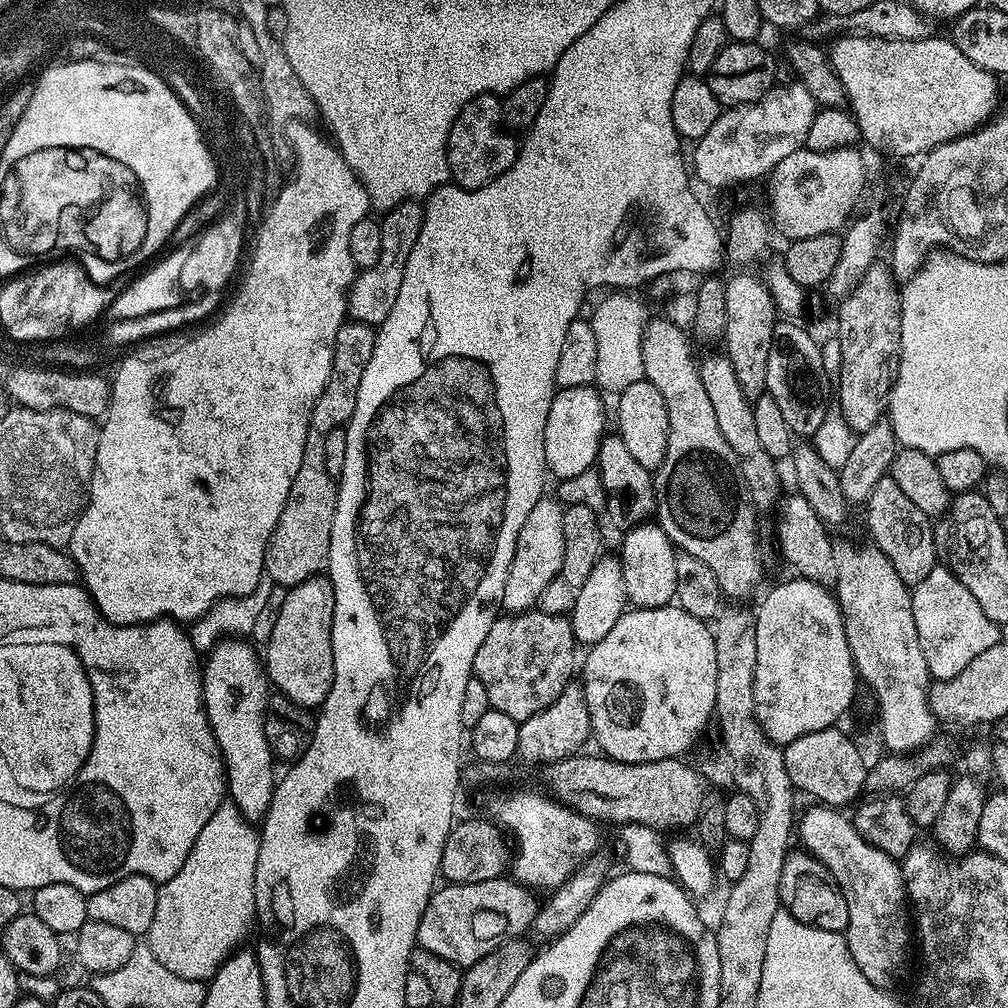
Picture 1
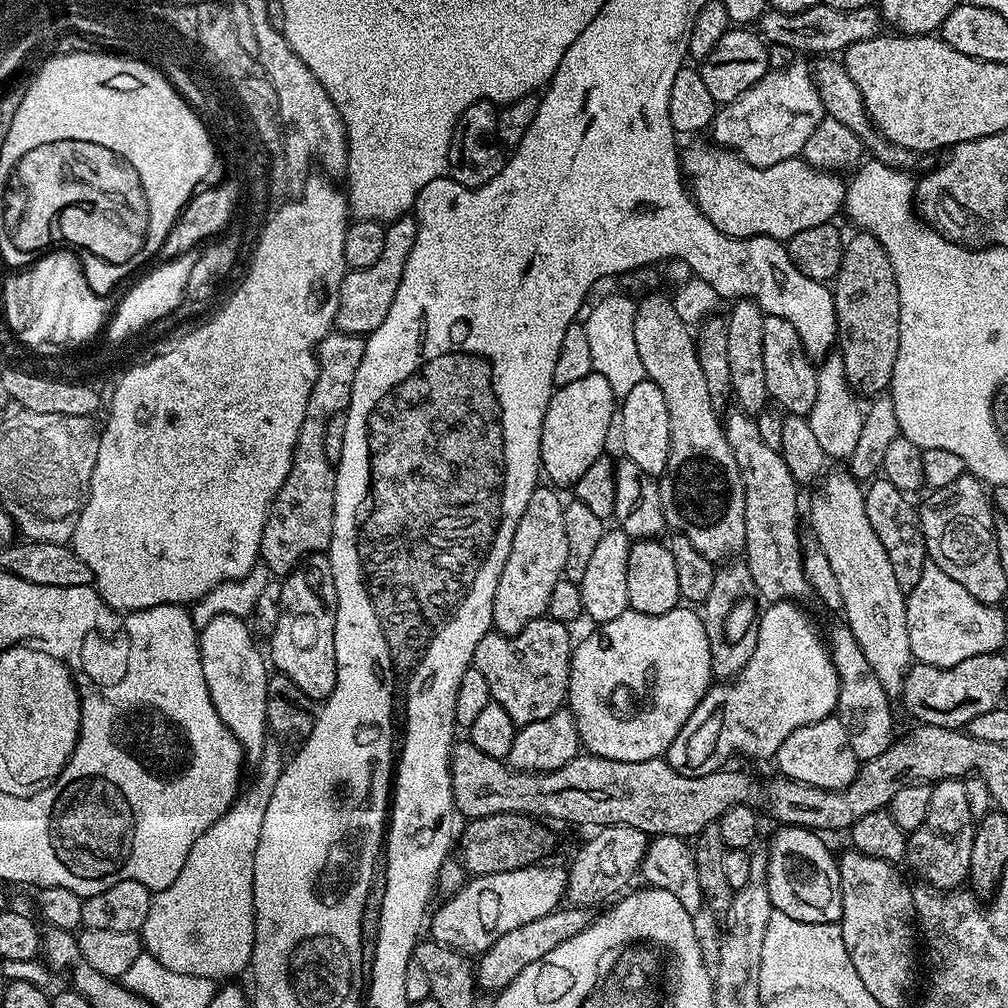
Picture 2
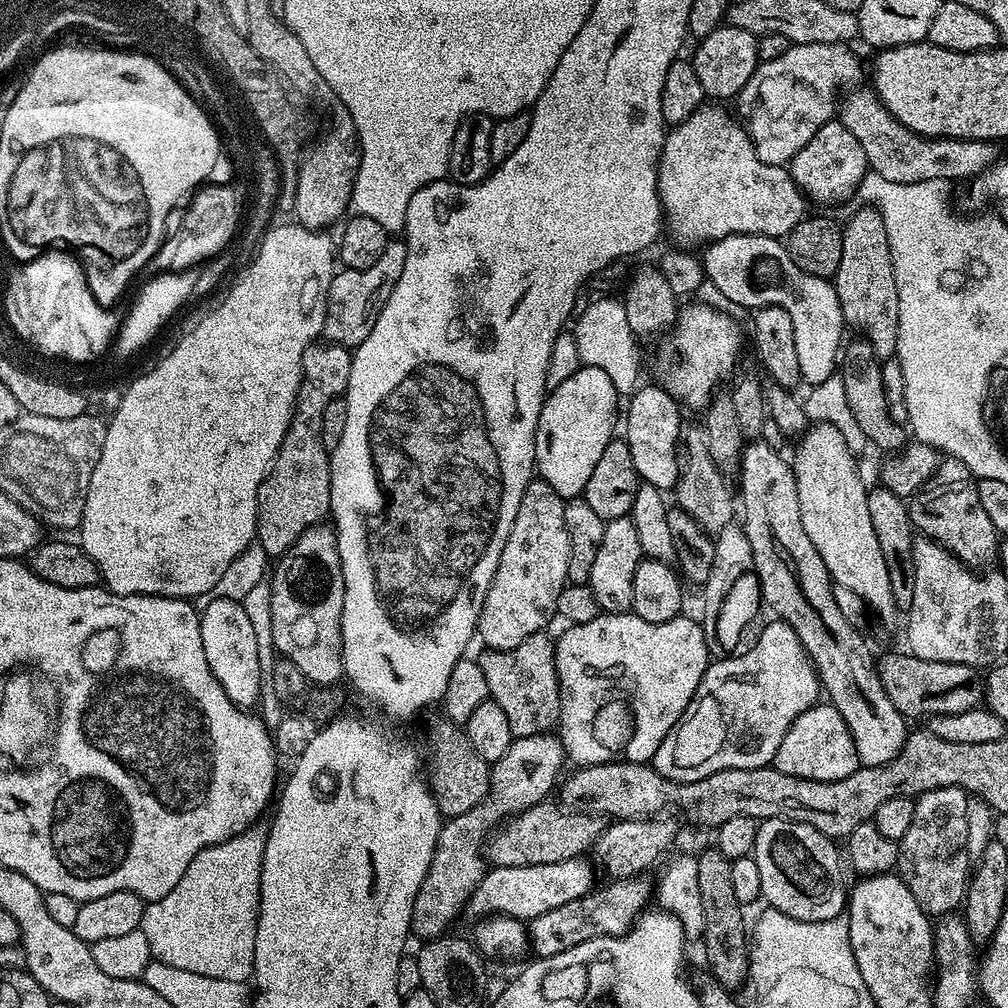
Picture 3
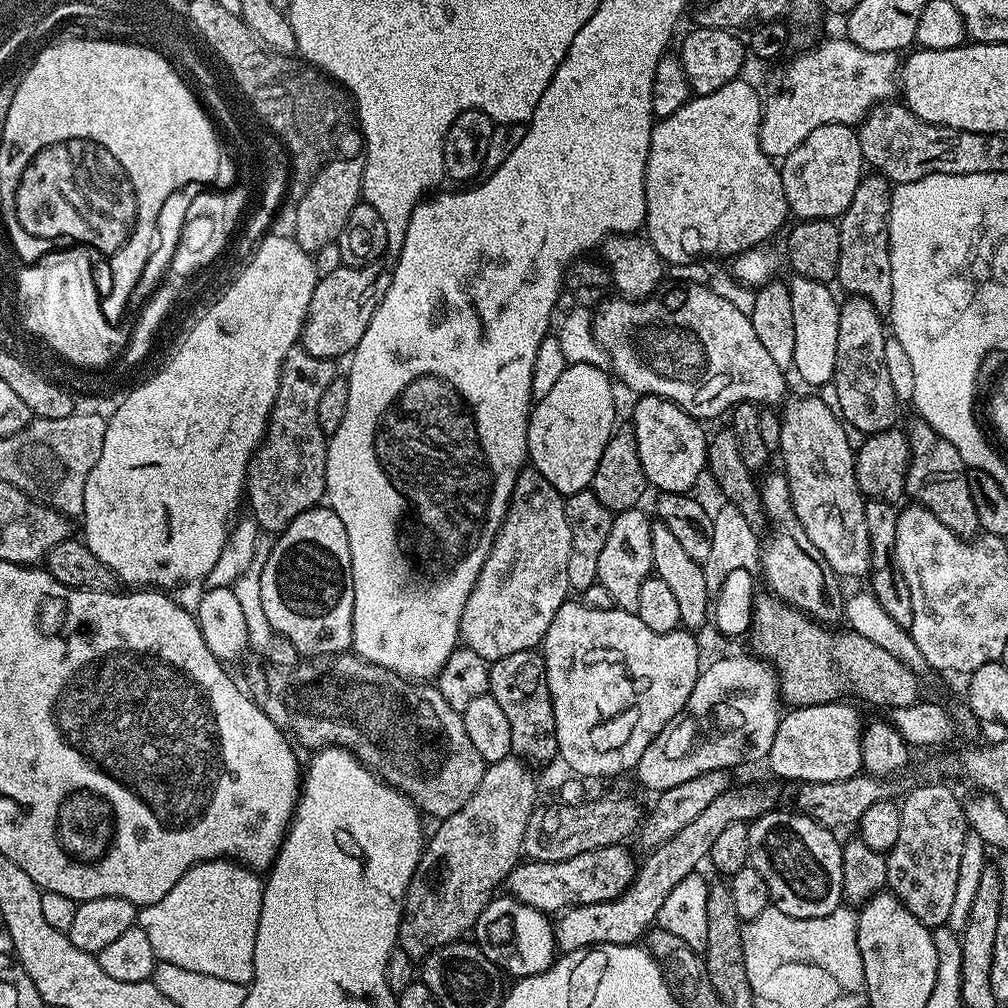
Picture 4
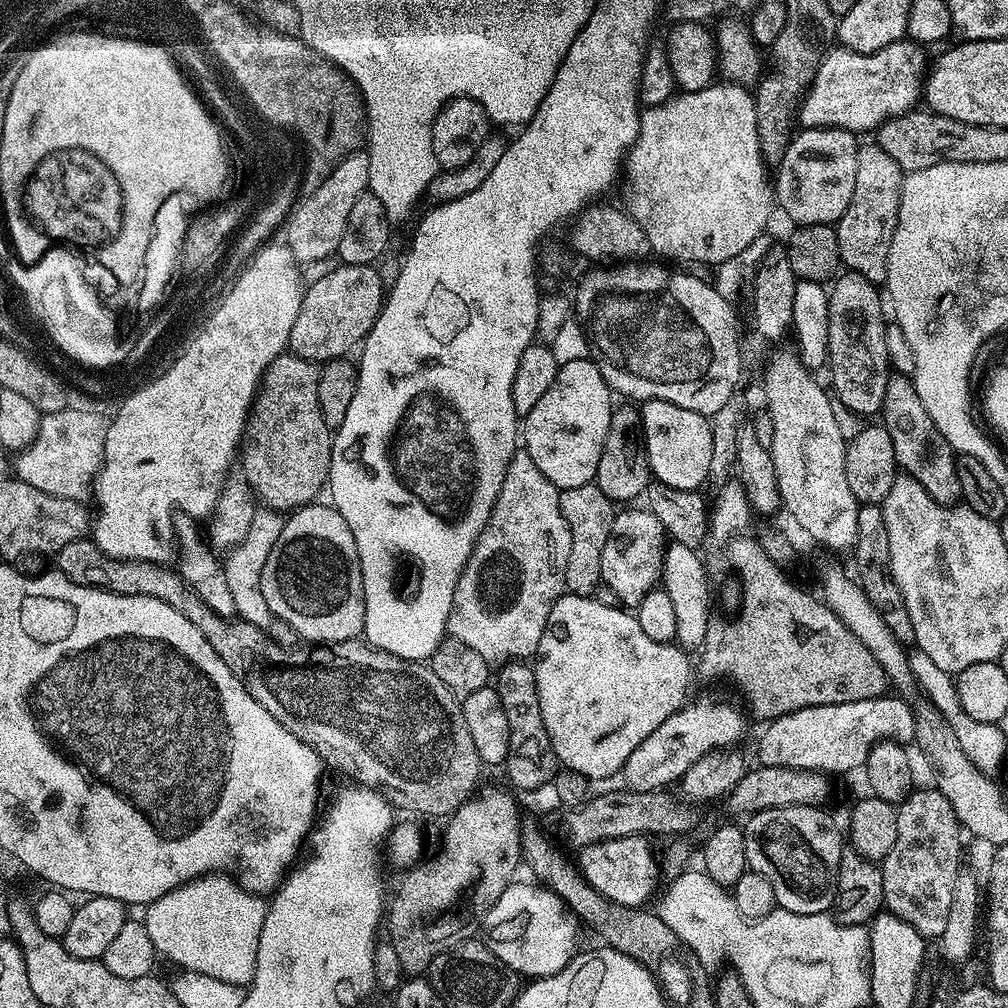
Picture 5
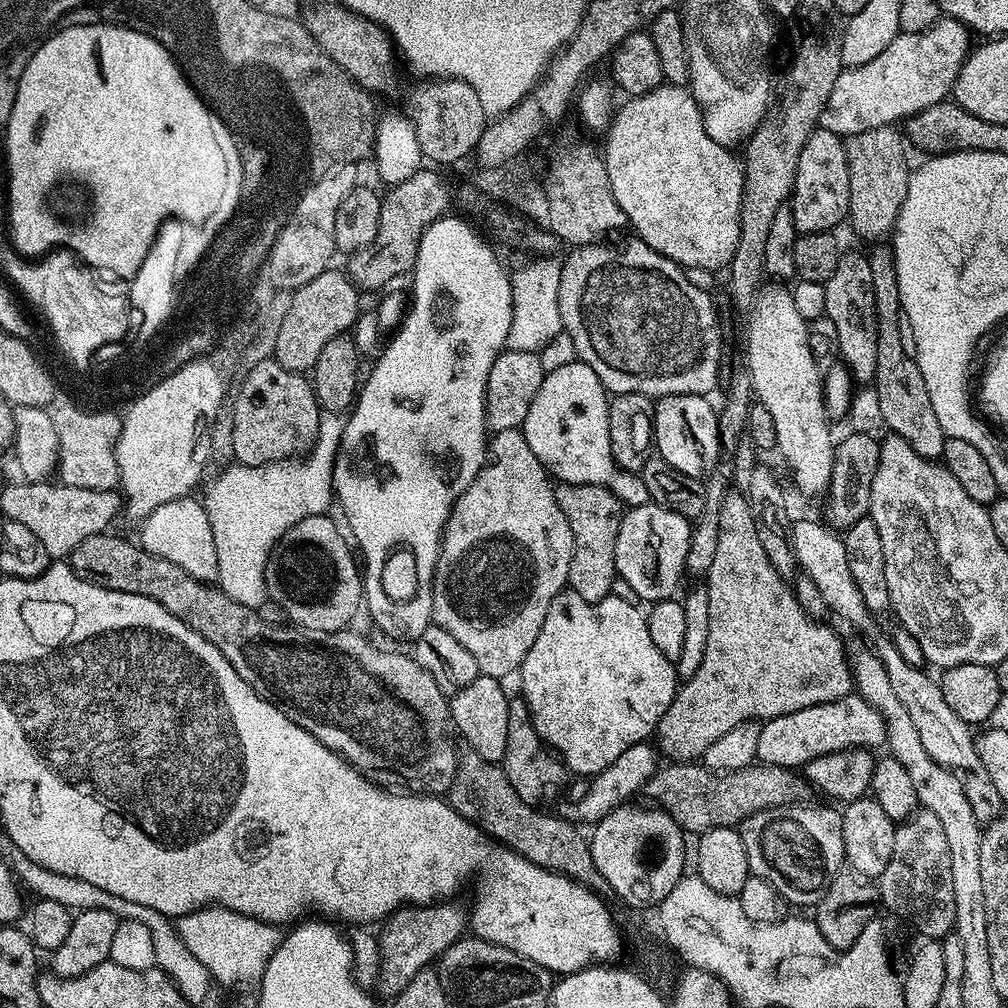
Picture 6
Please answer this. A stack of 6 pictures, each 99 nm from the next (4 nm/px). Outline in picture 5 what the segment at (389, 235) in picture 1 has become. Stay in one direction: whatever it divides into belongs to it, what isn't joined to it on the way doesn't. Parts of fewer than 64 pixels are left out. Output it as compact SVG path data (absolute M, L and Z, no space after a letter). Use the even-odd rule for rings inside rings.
M340 264L329 270L325 276L320 276L312 285L303 289L300 298L298 316L294 318L294 326L290 326L288 348L291 355L301 356L304 360L327 362L339 360L349 355L352 347L359 345L368 337L368 332L374 326L380 309L386 299L386 284L380 281L377 270L371 264Z

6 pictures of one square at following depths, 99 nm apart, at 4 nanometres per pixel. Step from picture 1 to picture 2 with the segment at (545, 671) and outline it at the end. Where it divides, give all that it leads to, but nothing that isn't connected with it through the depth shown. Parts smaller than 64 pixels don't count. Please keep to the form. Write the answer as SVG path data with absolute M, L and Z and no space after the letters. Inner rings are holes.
M548 619L530 622L513 636L490 630L476 644L472 655L472 667L485 676L490 686L492 703L502 706L518 726L550 718L550 714L565 707L568 698L574 639L562 621Z

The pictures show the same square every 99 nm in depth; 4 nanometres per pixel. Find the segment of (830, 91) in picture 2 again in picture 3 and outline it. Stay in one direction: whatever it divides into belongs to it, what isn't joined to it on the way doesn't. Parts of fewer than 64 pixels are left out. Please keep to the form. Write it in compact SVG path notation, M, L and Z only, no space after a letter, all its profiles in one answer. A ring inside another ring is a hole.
M857 86L843 97L838 108L838 119L848 127L850 134L854 134L854 138L858 138L863 152L866 153L869 169L882 174L882 178L890 182L913 184L927 180L967 181L989 168L998 156L997 145L991 140L920 136L914 130L902 126L898 118L891 116L879 96L868 86Z

